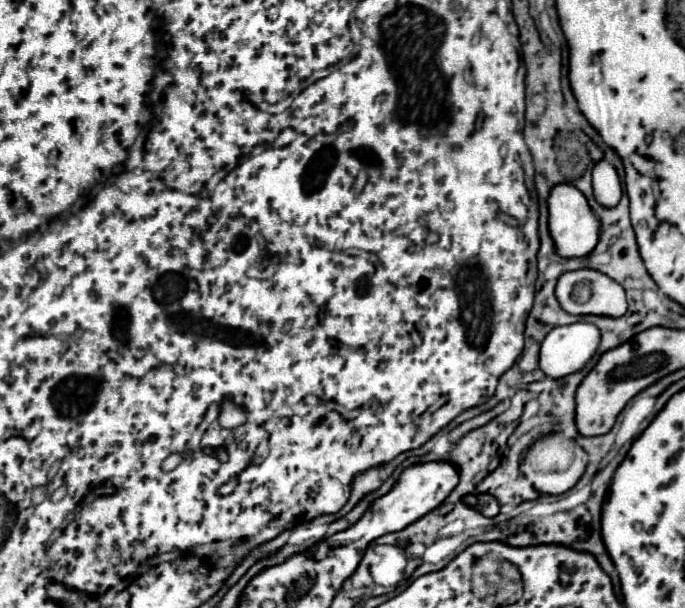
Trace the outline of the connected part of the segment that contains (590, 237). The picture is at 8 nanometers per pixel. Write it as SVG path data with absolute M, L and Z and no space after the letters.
M558 184L552 188L550 198L548 198L548 228L550 228L550 236L556 242L556 252L564 258L580 258L580 256L588 256L588 252L592 252L592 248L596 248L598 240L600 240L600 220L598 216L594 216L592 208L588 206L586 196L574 188L572 184Z

